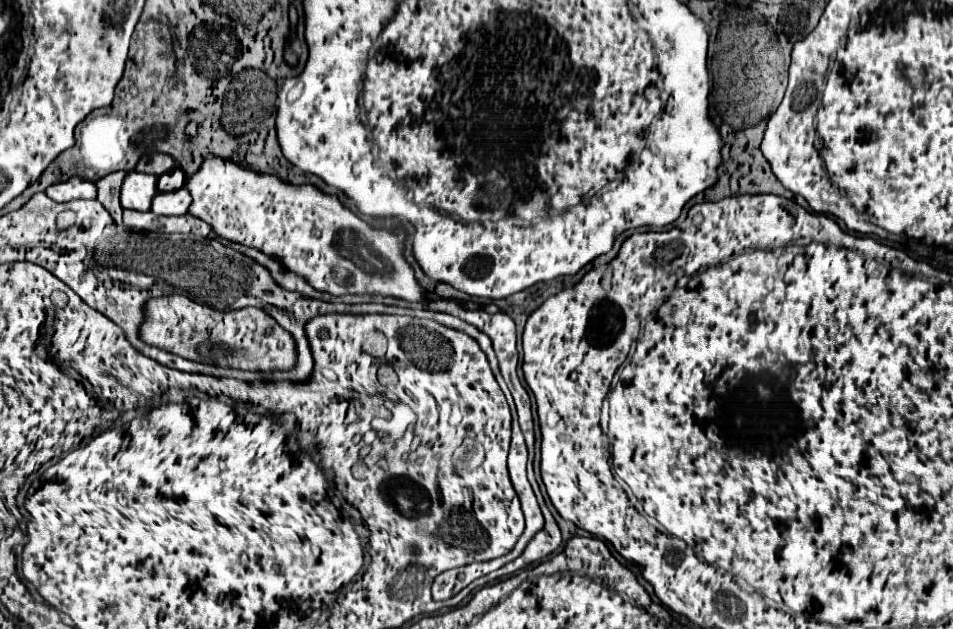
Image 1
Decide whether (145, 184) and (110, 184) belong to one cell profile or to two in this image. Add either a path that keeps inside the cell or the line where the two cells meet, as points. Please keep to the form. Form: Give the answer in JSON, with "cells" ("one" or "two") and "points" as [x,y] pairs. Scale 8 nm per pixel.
{"cells":"two","points":[[124,210],[120,202],[120,194],[123,181],[125,180],[125,177],[128,175],[128,172]]}

